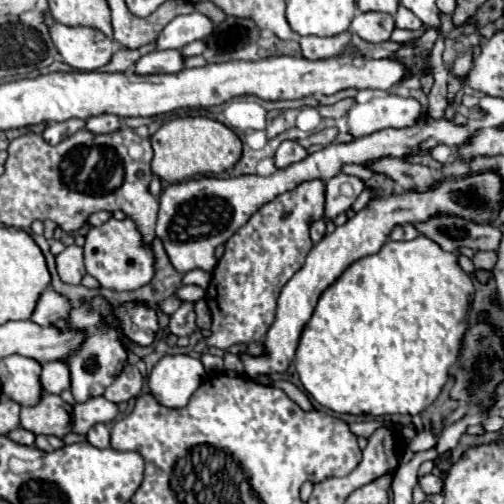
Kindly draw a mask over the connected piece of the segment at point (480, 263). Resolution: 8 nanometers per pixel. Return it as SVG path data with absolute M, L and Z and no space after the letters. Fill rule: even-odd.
M479 251L475 257L473 257L473 265L475 269L485 269L485 271L491 271L497 263L497 253L489 253L489 251Z

